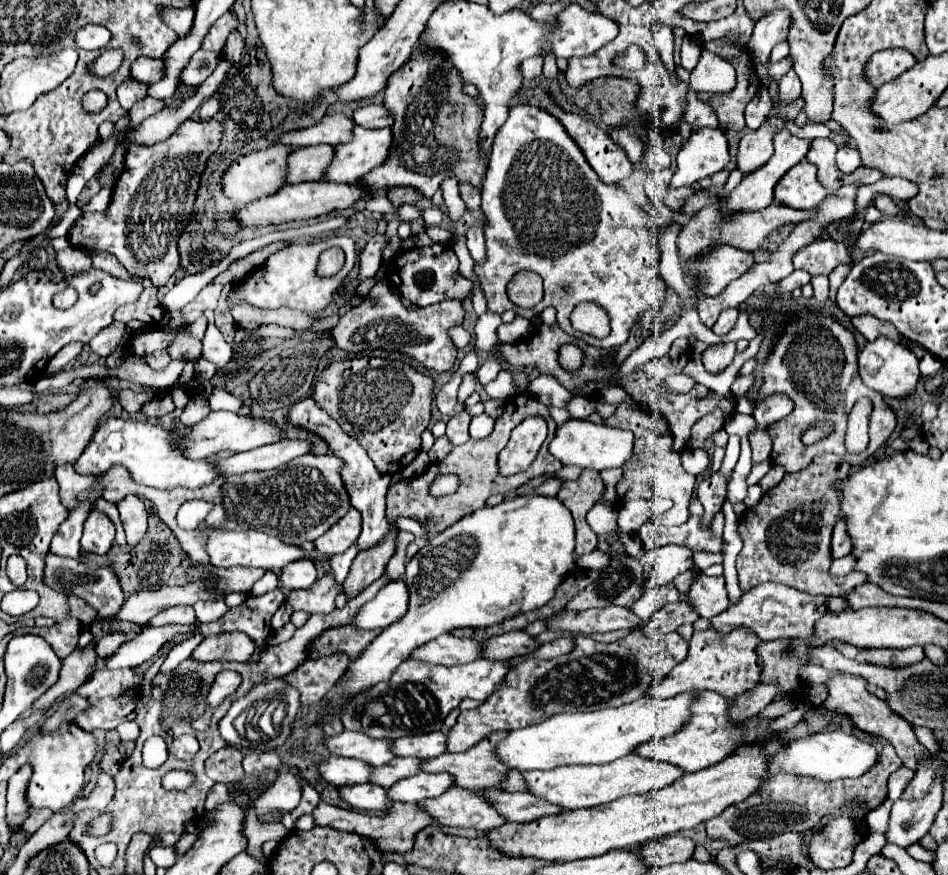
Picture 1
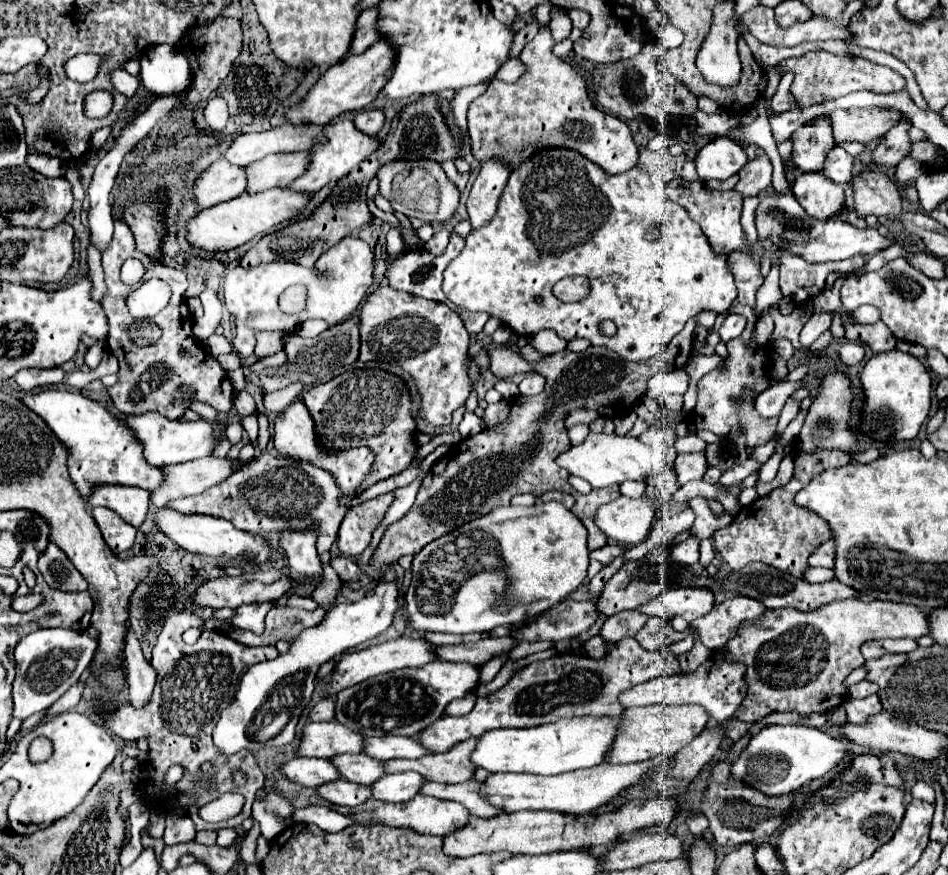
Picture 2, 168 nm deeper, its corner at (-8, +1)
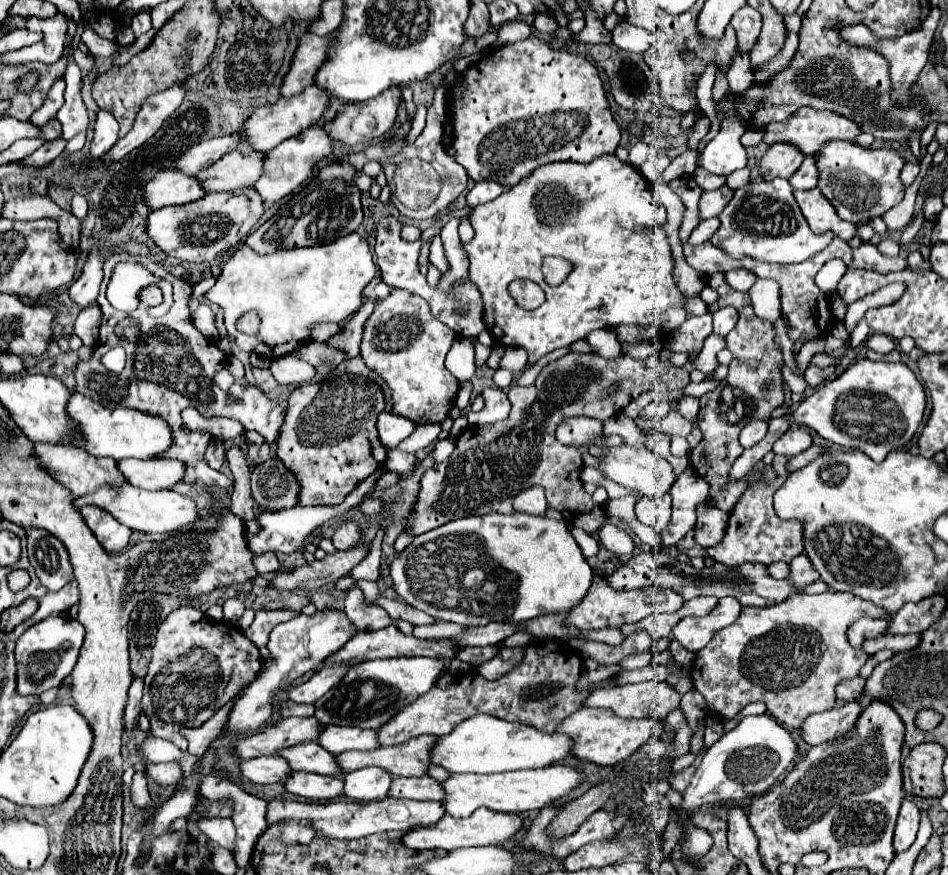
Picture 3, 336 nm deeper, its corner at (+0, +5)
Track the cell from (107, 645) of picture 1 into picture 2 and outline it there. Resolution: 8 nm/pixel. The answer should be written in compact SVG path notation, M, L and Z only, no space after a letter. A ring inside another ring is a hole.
M51 628L23 636L15 648L17 676L13 682L13 702L15 702L13 716L25 720L35 712L47 710L79 680L83 670L93 660L95 650L97 640L93 640L87 630L79 632L69 628Z

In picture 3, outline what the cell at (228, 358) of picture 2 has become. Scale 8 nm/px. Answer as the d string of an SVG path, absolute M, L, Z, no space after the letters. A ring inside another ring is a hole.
M224 368L220 372L214 375L213 381L217 384L222 390L227 391L230 386L235 382L235 379L229 373L229 371Z

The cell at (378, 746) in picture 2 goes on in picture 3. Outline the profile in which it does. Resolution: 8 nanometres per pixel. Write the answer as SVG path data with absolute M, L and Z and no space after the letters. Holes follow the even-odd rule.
M325 726L325 732L321 734L319 744L333 752L341 754L347 750L373 750L379 748L379 738L375 730L361 730L361 728L337 728L337 726Z

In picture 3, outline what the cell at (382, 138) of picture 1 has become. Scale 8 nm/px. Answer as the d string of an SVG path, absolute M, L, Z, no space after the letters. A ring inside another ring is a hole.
M323 124L311 126L305 132L287 138L277 148L273 148L265 154L265 172L257 180L257 184L253 184L253 188L261 194L261 198L265 200L267 206L275 204L277 200L295 192L303 182L313 178L313 168L317 166L317 162L323 158L331 158L333 144L335 144L335 140L331 138L331 134L325 130Z

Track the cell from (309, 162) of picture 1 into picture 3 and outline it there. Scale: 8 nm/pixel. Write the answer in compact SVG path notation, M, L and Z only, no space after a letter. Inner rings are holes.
M233 150L197 176L207 192L239 192L243 188L251 188L261 176L263 160L263 152Z

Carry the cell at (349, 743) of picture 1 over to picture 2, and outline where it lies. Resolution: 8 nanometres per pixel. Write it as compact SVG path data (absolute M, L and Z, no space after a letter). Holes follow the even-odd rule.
M307 722L297 746L297 756L331 758L337 754L357 754L363 748L363 736L333 722Z

